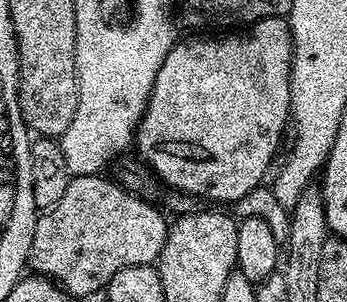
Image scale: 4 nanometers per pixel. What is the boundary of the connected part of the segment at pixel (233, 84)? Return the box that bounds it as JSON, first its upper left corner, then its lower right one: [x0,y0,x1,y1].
[135,17,293,201]

